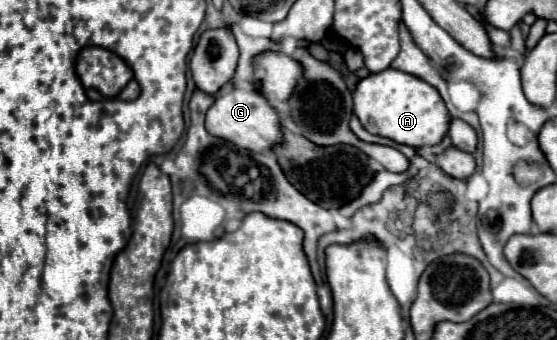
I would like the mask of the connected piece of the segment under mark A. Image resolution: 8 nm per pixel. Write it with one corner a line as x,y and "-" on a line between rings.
384,69
362,79
354,91
354,113
366,131
410,147
438,145
450,127
450,113
438,89
398,69

